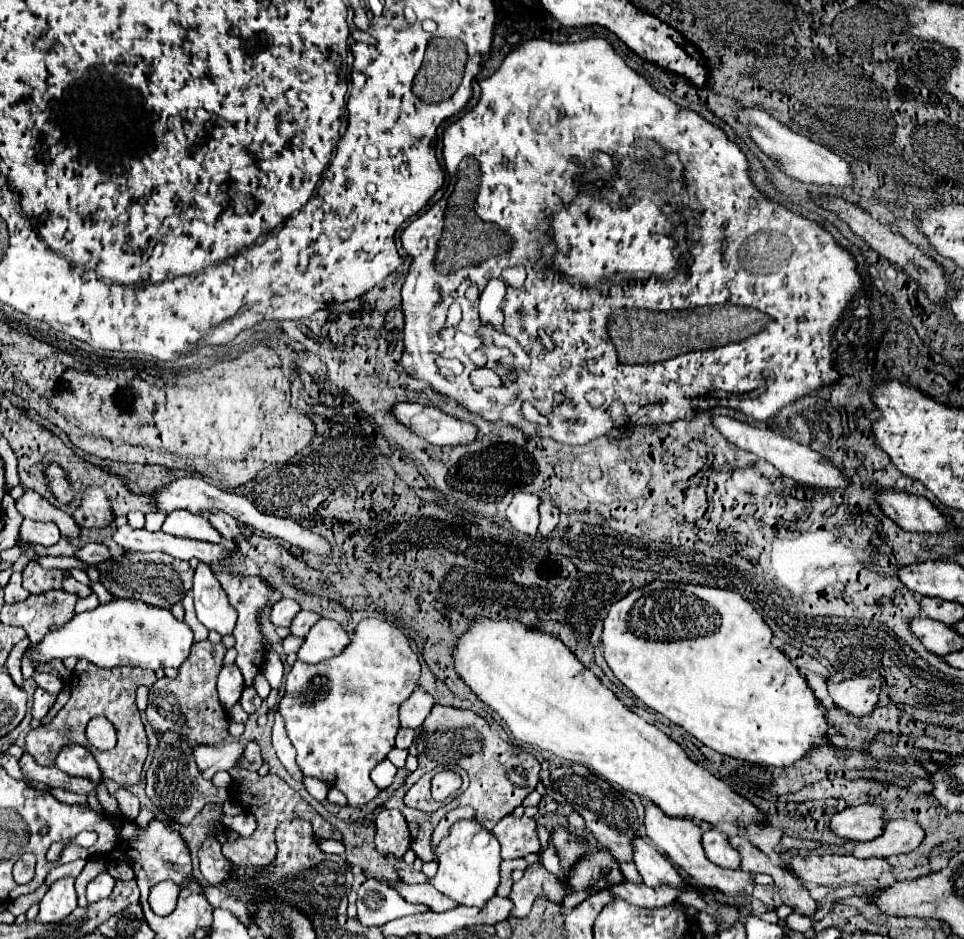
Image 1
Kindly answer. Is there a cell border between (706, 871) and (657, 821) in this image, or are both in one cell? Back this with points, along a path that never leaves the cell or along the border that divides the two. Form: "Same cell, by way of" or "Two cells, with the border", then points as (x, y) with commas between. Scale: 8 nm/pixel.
Same cell, by way of (683, 844)

